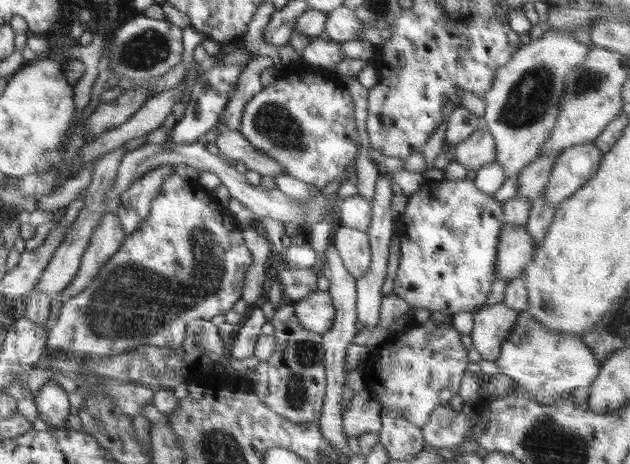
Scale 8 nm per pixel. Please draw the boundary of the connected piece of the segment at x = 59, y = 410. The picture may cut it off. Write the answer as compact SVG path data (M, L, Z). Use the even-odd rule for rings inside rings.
M48 383L39 390L36 396L33 396L33 399L38 407L40 417L46 423L56 426L56 429L68 428L70 401L68 401L68 392L60 385Z

